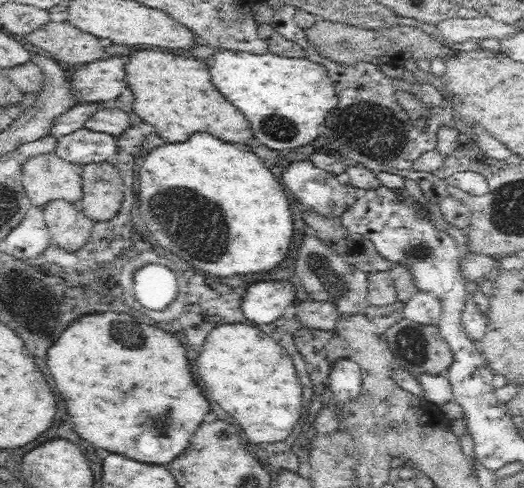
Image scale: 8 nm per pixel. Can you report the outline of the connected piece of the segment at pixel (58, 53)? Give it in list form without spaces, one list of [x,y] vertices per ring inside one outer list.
[[[50,18],[46,24],[42,24],[36,30],[26,33],[22,36],[24,44],[29,45],[33,49],[43,51],[45,54],[53,57],[62,65],[68,64],[82,64],[96,59],[103,59],[108,56],[103,48],[98,43],[98,37],[90,32],[74,27],[70,22],[53,22]]]

